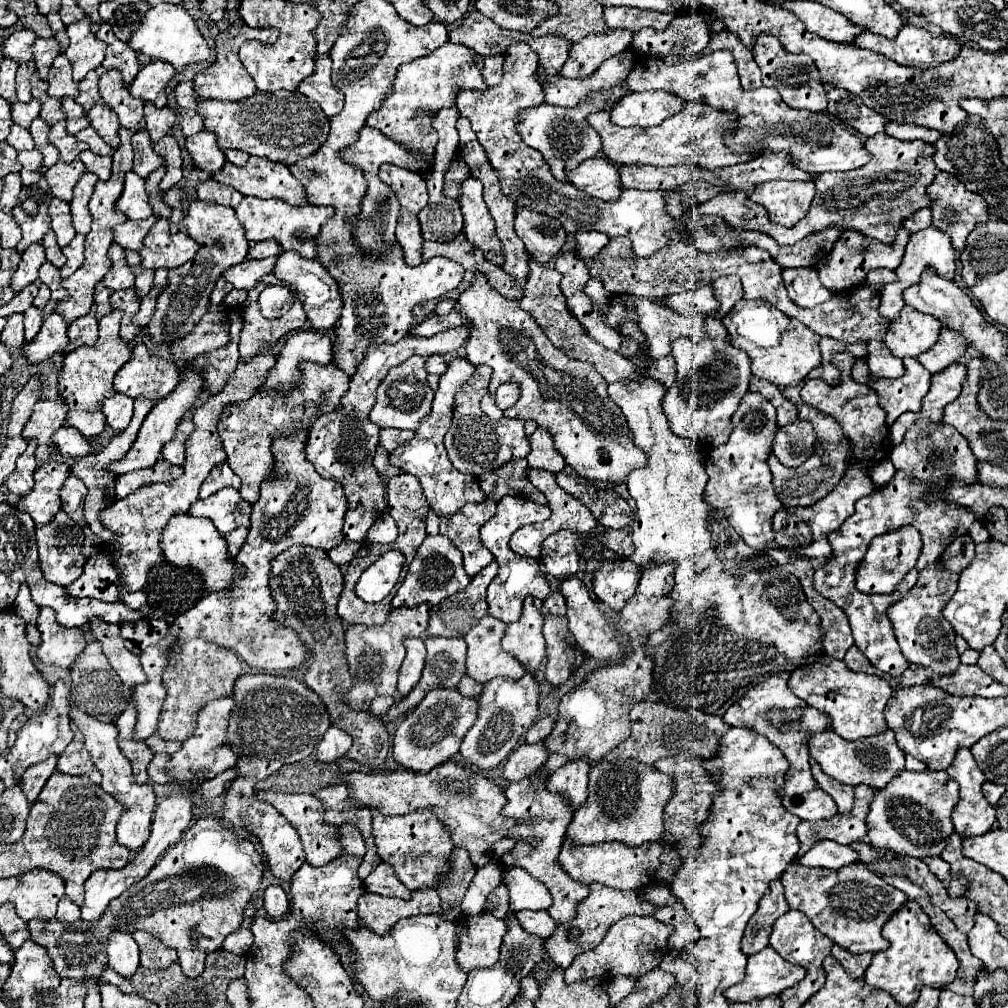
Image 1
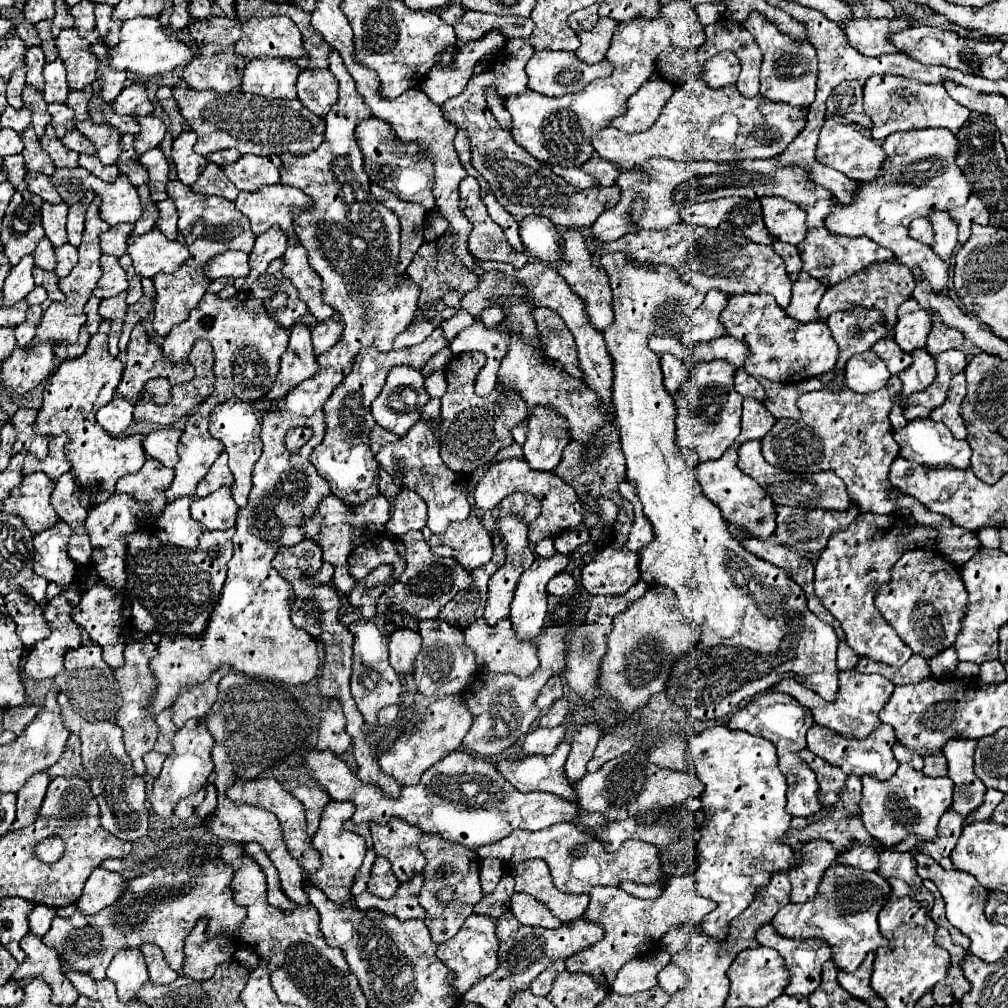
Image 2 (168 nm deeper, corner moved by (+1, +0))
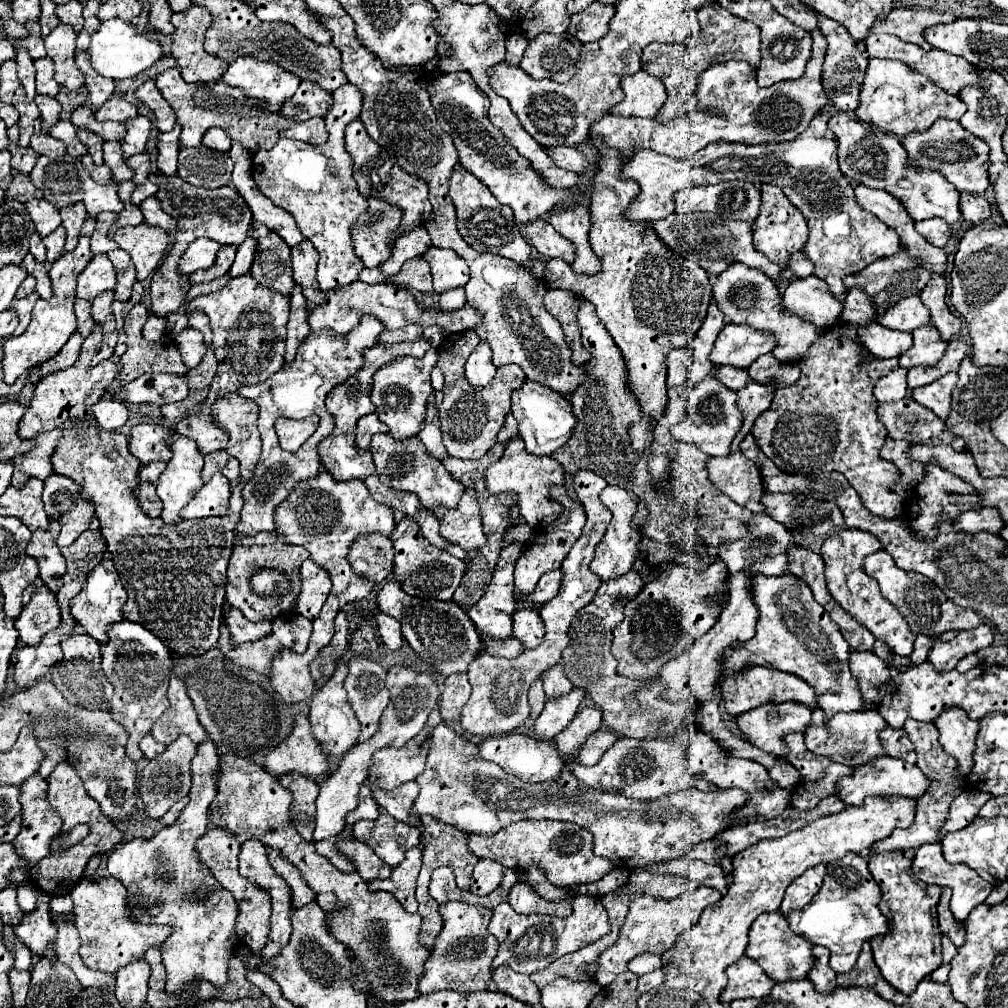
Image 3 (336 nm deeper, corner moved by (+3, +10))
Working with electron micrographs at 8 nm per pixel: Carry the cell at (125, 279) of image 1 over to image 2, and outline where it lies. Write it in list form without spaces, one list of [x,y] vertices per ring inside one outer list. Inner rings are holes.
[[[103,254],[101,256],[101,270],[103,276],[99,278],[97,286],[93,288],[93,296],[99,300],[111,298],[121,294],[123,290],[127,290],[127,278],[125,278],[125,270],[119,266],[117,258]]]

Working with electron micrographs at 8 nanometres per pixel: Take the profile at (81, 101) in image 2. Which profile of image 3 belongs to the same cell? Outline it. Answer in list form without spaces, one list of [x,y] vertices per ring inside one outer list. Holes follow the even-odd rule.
[[[61,88],[61,92],[57,94],[57,100],[59,100],[61,106],[63,106],[61,118],[63,118],[63,120],[71,120],[73,110],[77,108],[77,92],[73,92],[73,90],[69,90],[69,88]]]

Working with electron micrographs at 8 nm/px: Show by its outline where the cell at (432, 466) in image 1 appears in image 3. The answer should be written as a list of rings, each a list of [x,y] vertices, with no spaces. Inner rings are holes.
[[[375,434],[371,440],[371,448],[373,452],[373,462],[375,462],[375,472],[379,474],[379,480],[385,482],[387,486],[393,488],[401,488],[407,492],[415,492],[421,500],[421,504],[427,510],[435,510],[435,508],[445,508],[451,510],[459,504],[465,486],[461,482],[457,482],[441,464],[441,460],[433,458],[425,444],[415,436],[415,438],[407,438],[407,440],[395,440],[391,434]]]

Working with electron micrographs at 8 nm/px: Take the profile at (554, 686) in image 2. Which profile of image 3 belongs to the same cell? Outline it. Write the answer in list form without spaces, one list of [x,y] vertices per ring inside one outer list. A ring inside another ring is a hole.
[[[537,678],[529,688],[529,706],[531,706],[531,718],[537,718],[545,704],[545,692],[543,692],[543,678]]]

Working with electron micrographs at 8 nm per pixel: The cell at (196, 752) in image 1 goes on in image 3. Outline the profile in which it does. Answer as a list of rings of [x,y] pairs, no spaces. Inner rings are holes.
[[[179,736],[173,744],[167,746],[167,750],[151,760],[143,772],[141,778],[137,780],[137,790],[139,796],[143,798],[145,810],[151,818],[161,818],[177,800],[189,794],[191,788],[191,758],[197,752],[197,744],[189,736]]]

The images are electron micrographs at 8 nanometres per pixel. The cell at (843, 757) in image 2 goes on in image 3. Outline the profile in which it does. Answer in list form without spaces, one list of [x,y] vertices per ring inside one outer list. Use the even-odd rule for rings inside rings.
[[[815,708],[811,724],[805,732],[805,744],[813,754],[827,756],[831,762],[841,762],[847,766],[861,766],[861,764],[867,764],[871,758],[885,756],[883,744],[879,744],[881,728],[887,728],[887,722],[879,716],[877,710],[839,712],[831,720],[827,720],[825,712],[821,712],[821,708]]]

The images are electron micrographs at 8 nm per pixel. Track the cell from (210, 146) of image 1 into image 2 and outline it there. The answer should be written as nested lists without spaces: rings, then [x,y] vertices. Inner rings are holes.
[[[183,132],[175,142],[173,142],[173,154],[171,160],[177,170],[177,180],[183,182],[185,186],[191,186],[197,180],[197,174],[207,166],[207,160],[199,154],[195,154],[193,146],[197,142],[197,134],[193,132]]]

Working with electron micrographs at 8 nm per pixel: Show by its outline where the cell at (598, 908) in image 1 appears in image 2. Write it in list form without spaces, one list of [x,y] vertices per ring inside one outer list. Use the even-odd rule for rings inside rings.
[[[691,874],[671,876],[663,894],[655,900],[635,898],[627,892],[621,892],[617,886],[597,886],[591,890],[589,896],[591,900],[583,916],[589,916],[591,920],[603,924],[605,938],[593,944],[591,948],[573,954],[565,960],[565,964],[569,972],[589,974],[597,984],[605,988],[615,982],[615,976],[621,966],[655,948],[673,926],[699,926],[703,922],[703,916],[717,906],[713,900],[707,900],[697,892],[695,878]]]

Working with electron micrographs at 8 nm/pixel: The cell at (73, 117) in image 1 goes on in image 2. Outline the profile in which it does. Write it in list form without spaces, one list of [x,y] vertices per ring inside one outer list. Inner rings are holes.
[[[49,104],[47,114],[51,116],[51,124],[57,132],[57,138],[63,138],[65,132],[73,128],[73,110],[67,104]]]

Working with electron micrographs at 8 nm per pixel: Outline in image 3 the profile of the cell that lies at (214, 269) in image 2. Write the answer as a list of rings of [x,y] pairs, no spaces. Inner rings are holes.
[[[207,238],[195,240],[185,250],[185,254],[179,262],[179,272],[191,274],[191,272],[197,272],[201,268],[211,268],[217,260],[217,252],[221,250],[221,246],[223,244],[219,244],[217,240],[207,240]]]

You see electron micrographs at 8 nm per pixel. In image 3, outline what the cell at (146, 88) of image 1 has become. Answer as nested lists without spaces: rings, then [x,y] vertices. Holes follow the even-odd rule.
[[[121,94],[119,96],[113,96],[109,98],[103,106],[99,106],[95,110],[95,116],[97,120],[117,120],[117,122],[125,122],[127,118],[133,118],[137,116],[137,106],[127,102]]]

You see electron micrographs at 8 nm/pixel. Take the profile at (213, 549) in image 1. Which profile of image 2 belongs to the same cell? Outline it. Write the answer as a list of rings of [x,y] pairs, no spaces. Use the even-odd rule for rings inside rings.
[[[181,496],[167,504],[165,512],[157,518],[157,536],[161,542],[171,542],[175,546],[183,548],[195,548],[197,540],[201,536],[201,526],[193,522],[189,514],[189,504],[193,502],[193,496]]]

